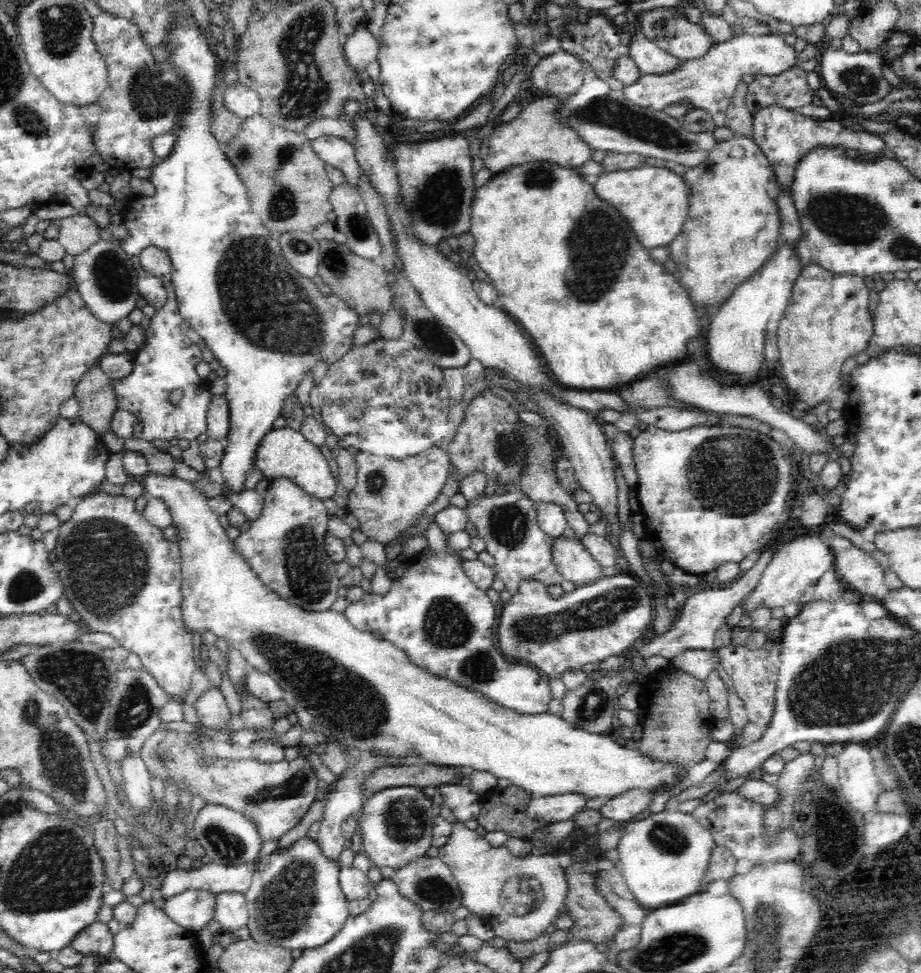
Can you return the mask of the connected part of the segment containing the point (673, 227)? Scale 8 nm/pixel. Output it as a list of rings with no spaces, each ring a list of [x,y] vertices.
[[[645,166],[630,170],[602,172],[594,190],[598,197],[608,201],[634,228],[638,240],[646,249],[667,246],[682,232],[688,218],[689,187],[683,175],[674,174],[672,168]]]

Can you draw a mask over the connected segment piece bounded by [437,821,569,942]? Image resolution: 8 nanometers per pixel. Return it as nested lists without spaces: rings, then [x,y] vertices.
[[[462,821],[454,822],[453,828],[451,831],[450,838],[448,839],[448,842],[444,846],[441,846],[439,848],[439,853],[437,855],[440,857],[448,867],[450,867],[451,873],[453,874],[453,877],[456,879],[456,882],[459,885],[459,890],[462,896],[462,907],[466,907],[469,912],[479,914],[484,918],[484,921],[489,923],[489,925],[492,927],[492,930],[494,930],[494,936],[503,938],[508,941],[516,941],[516,942],[524,942],[524,941],[530,941],[534,940],[538,936],[544,933],[544,930],[548,928],[548,925],[551,923],[554,923],[558,912],[560,912],[560,909],[564,908],[564,902],[566,902],[566,898],[569,892],[569,885],[567,881],[567,871],[565,870],[565,866],[563,865],[563,858],[558,857],[554,854],[546,853],[544,855],[523,855],[522,857],[514,856],[508,848],[506,848],[506,845],[502,845],[499,847],[491,846],[486,839],[484,839],[484,836],[481,836],[480,834],[477,834],[476,830],[469,830],[466,828],[466,826],[463,824]]]

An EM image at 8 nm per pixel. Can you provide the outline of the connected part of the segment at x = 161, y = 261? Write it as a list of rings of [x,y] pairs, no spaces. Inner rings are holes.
[[[149,246],[140,253],[139,262],[149,274],[162,281],[168,300],[162,309],[152,316],[151,325],[145,331],[145,344],[133,355],[132,372],[112,384],[116,393],[117,409],[128,410],[134,414],[142,426],[141,437],[148,442],[170,441],[173,438],[186,438],[191,441],[206,432],[209,402],[213,398],[207,391],[207,381],[194,370],[203,360],[202,352],[187,336],[189,328],[179,312],[179,303],[171,279],[173,265],[168,253],[161,248]],[[176,388],[182,389],[183,396],[174,406],[169,396]]]

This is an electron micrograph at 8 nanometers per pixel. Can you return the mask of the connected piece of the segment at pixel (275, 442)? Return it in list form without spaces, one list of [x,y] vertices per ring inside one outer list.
[[[286,425],[281,429],[268,431],[268,434],[262,438],[261,445],[258,446],[254,466],[261,470],[262,478],[266,477],[270,481],[285,476],[316,498],[326,500],[336,494],[338,480],[332,474],[328,460],[320,451],[320,447],[308,441],[300,429],[295,430]]]

